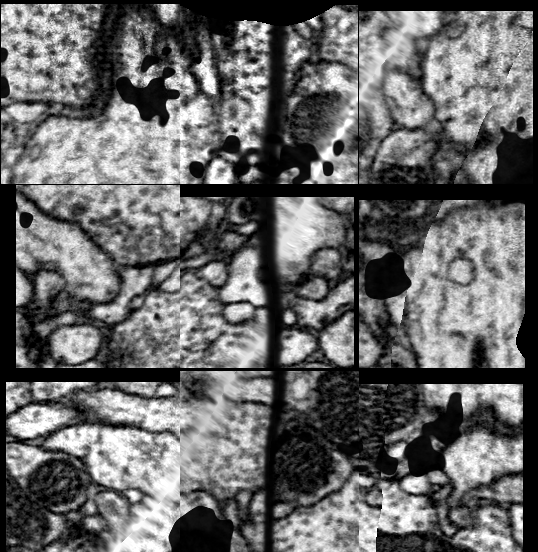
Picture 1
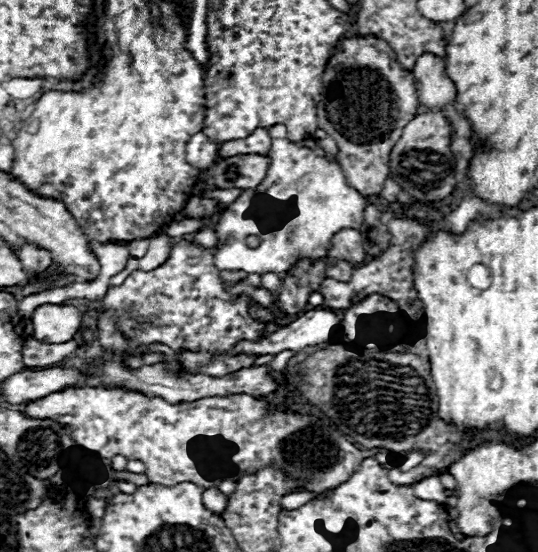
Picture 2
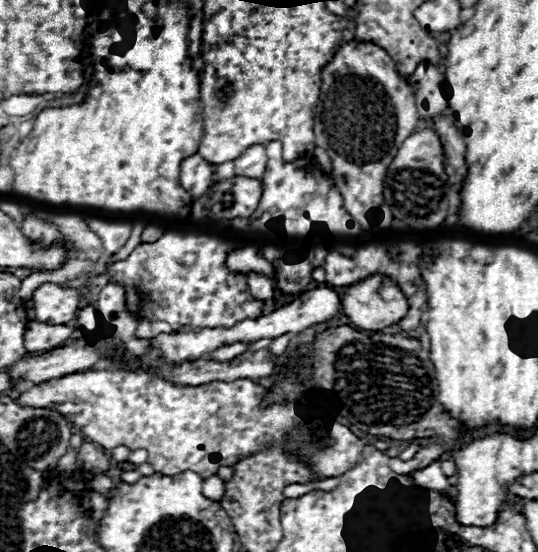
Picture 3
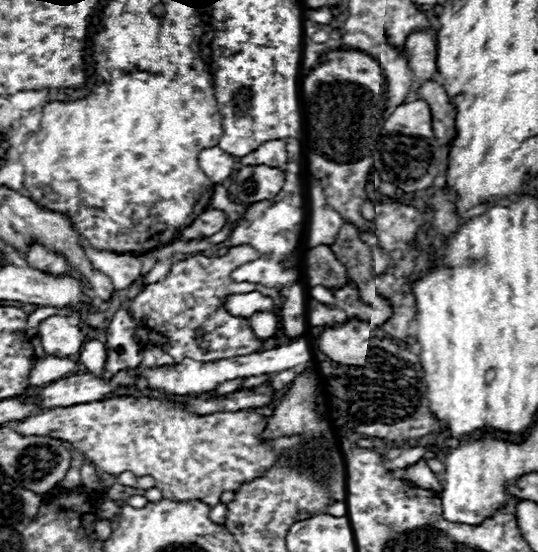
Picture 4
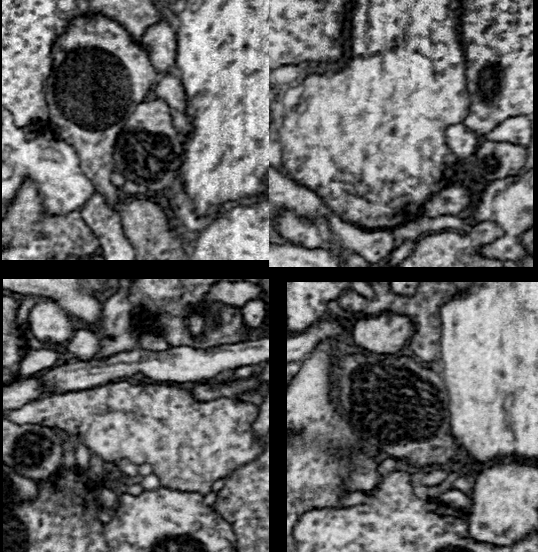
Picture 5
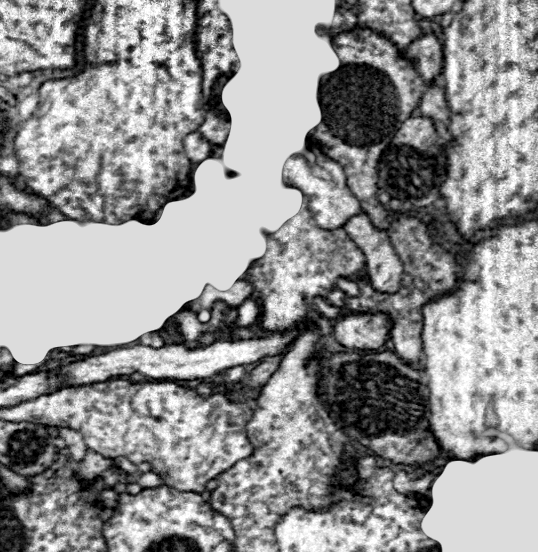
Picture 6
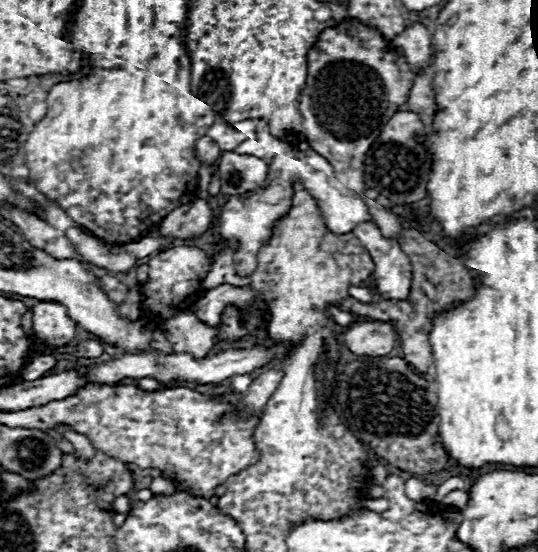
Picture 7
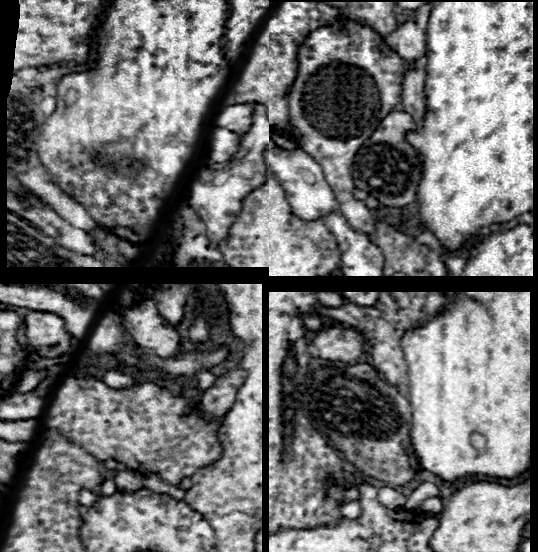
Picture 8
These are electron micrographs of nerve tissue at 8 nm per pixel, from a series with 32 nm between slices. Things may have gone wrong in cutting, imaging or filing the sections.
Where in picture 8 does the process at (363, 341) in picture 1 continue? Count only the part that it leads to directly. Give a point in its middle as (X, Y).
(333, 345)

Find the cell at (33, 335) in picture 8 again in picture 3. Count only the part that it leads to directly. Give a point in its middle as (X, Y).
(52, 304)

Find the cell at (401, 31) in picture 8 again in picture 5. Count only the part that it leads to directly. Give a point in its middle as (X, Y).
(159, 40)

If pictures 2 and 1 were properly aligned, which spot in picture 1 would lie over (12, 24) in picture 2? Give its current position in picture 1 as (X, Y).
(16, 48)

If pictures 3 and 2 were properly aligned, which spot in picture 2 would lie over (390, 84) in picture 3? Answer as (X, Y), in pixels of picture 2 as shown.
(392, 73)

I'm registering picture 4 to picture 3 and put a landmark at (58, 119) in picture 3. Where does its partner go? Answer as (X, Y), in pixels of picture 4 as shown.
(66, 116)

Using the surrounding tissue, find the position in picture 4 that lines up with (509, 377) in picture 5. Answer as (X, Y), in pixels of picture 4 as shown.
(489, 357)

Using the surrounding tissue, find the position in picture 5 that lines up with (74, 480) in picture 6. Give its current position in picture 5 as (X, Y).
(77, 482)

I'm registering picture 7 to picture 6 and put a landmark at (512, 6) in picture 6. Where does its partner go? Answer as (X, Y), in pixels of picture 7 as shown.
(502, 1)

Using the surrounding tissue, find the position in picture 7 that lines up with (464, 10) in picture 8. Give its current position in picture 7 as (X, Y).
(471, 10)

